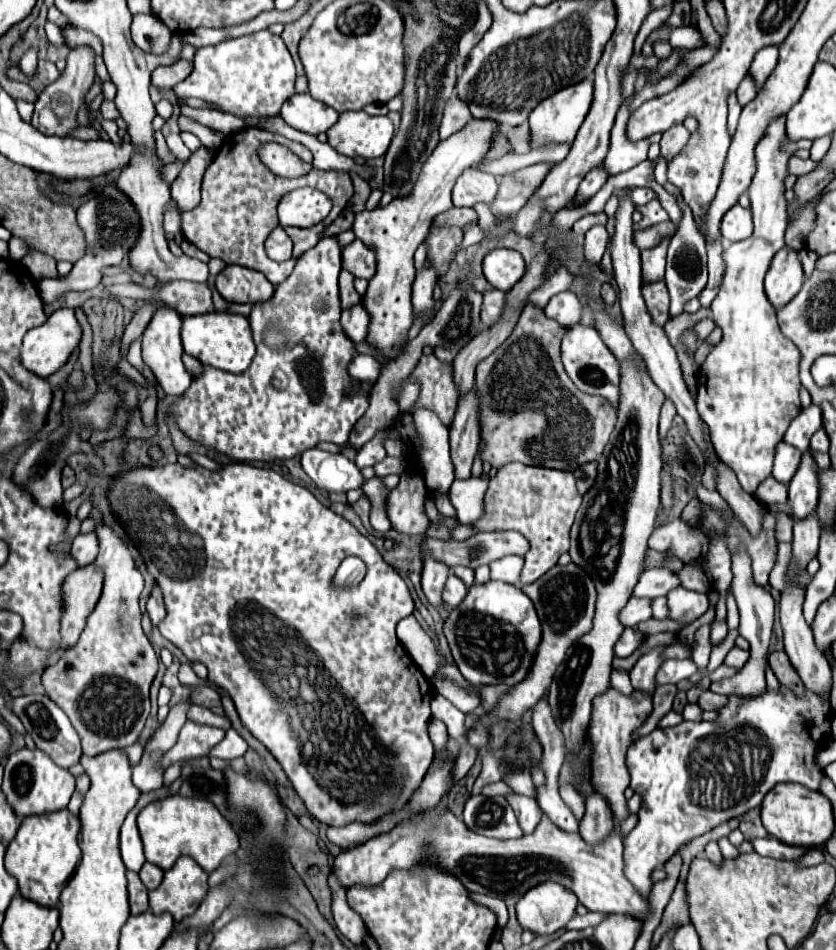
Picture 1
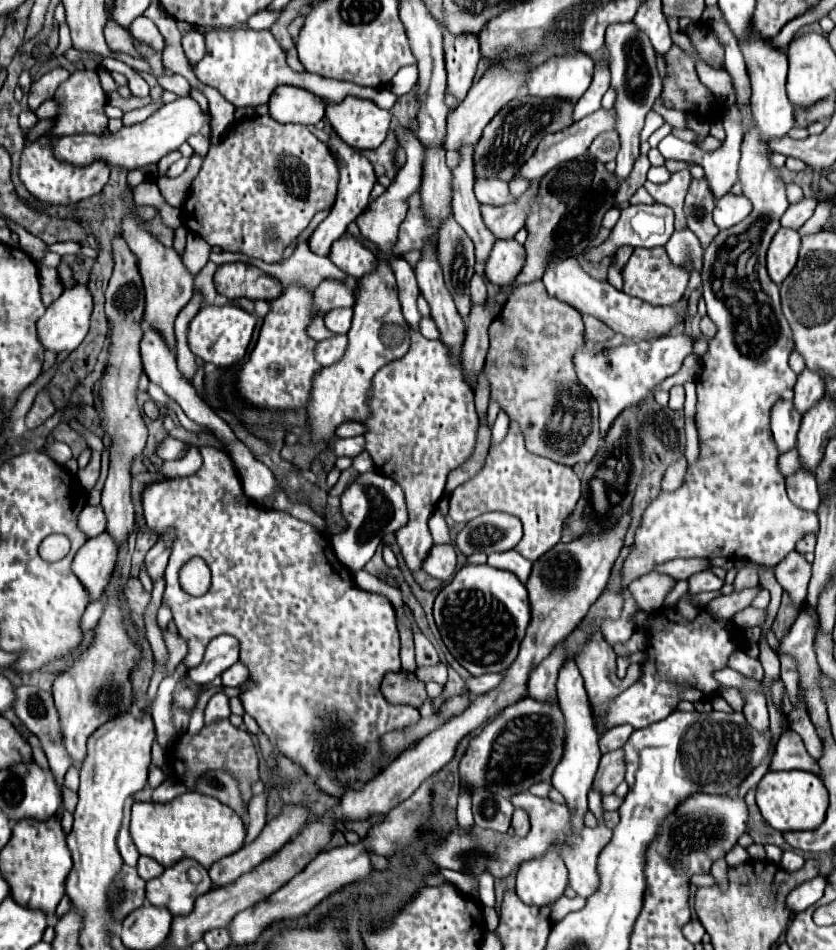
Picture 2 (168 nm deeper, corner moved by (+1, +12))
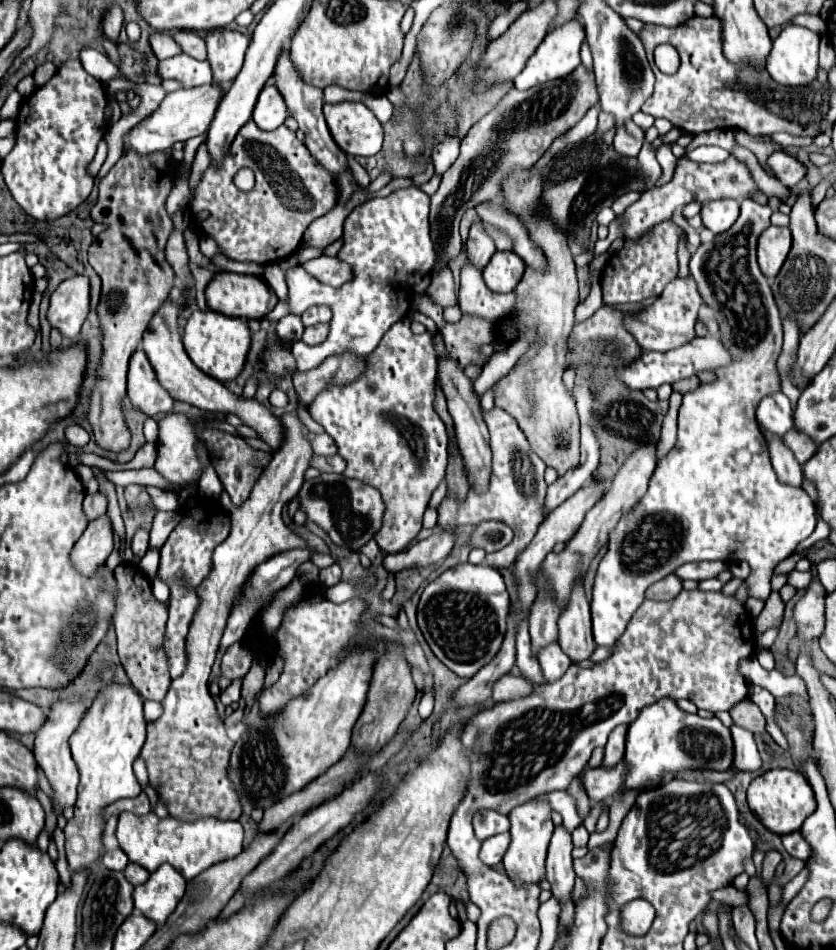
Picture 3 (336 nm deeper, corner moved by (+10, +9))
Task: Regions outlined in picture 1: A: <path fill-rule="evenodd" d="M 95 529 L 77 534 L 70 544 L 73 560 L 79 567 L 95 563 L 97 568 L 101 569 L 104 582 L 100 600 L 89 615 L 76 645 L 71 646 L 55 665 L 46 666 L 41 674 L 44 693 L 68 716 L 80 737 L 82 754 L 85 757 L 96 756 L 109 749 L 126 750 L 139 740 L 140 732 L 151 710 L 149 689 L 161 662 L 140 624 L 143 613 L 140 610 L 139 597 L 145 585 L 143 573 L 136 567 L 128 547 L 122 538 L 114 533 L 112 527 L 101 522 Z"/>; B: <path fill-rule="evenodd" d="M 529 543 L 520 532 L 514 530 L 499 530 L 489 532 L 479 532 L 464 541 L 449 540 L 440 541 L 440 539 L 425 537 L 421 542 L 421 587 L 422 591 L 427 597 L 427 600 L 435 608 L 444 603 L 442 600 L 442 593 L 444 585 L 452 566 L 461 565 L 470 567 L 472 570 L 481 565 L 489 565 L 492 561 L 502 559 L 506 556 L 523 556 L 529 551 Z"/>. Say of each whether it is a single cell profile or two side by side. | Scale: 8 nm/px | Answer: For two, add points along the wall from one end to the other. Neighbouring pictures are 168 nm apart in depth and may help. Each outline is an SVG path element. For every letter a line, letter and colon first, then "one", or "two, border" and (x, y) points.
A: two, border (95, 531), (98, 552), (93, 560), (94, 562)
B: two, border (422, 551), (427, 550), (437, 559), (441, 560), (448, 568)

